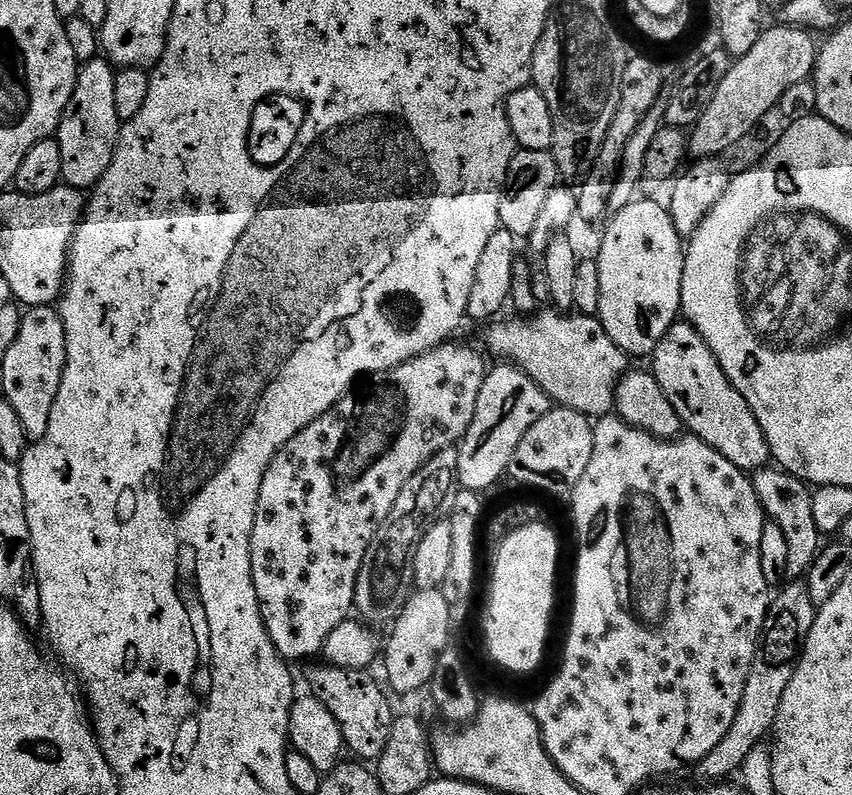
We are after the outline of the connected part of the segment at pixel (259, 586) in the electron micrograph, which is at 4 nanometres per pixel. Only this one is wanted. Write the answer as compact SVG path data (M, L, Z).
M445 342L389 372L367 377L363 381L365 389L353 387L330 411L294 434L270 462L266 478L262 478L254 518L252 577L262 622L282 659L311 661L323 653L326 638L353 615L362 558L366 558L374 534L394 510L402 486L430 458L459 445L470 422L474 422L474 406L478 406L478 392L486 375L485 357L456 343Z

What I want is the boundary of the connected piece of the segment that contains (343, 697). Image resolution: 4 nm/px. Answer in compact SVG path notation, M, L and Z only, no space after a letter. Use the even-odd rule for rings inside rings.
M327 662L316 663L311 665L313 668L308 672L311 695L315 696L318 702L322 702L322 706L326 706L326 710L330 710L334 718L338 718L338 726L344 735L345 749L349 753L353 752L356 755L353 757L360 762L379 760L382 750L386 750L394 719L392 704L388 701L389 693L382 684L380 689L380 684L371 676L371 671L342 670Z

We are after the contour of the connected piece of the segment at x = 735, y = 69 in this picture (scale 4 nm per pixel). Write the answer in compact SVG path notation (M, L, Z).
M775 27L765 30L749 53L739 57L726 74L726 78L722 78L722 86L718 86L718 94L714 94L714 102L710 102L710 106L706 106L706 114L702 114L702 118L696 123L696 127L691 129L688 136L688 150L693 157L723 157L723 152L730 151L739 140L746 139L755 130L760 120L788 90L813 75L818 51L817 41L812 41L813 33L803 28Z

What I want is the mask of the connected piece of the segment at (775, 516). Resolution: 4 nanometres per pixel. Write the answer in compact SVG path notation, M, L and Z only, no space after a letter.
M779 466L761 468L751 477L754 490L764 507L764 515L771 523L782 529L786 538L786 574L788 580L799 581L807 577L810 566L816 560L822 547L822 533L814 523L813 489L804 481L785 472Z

